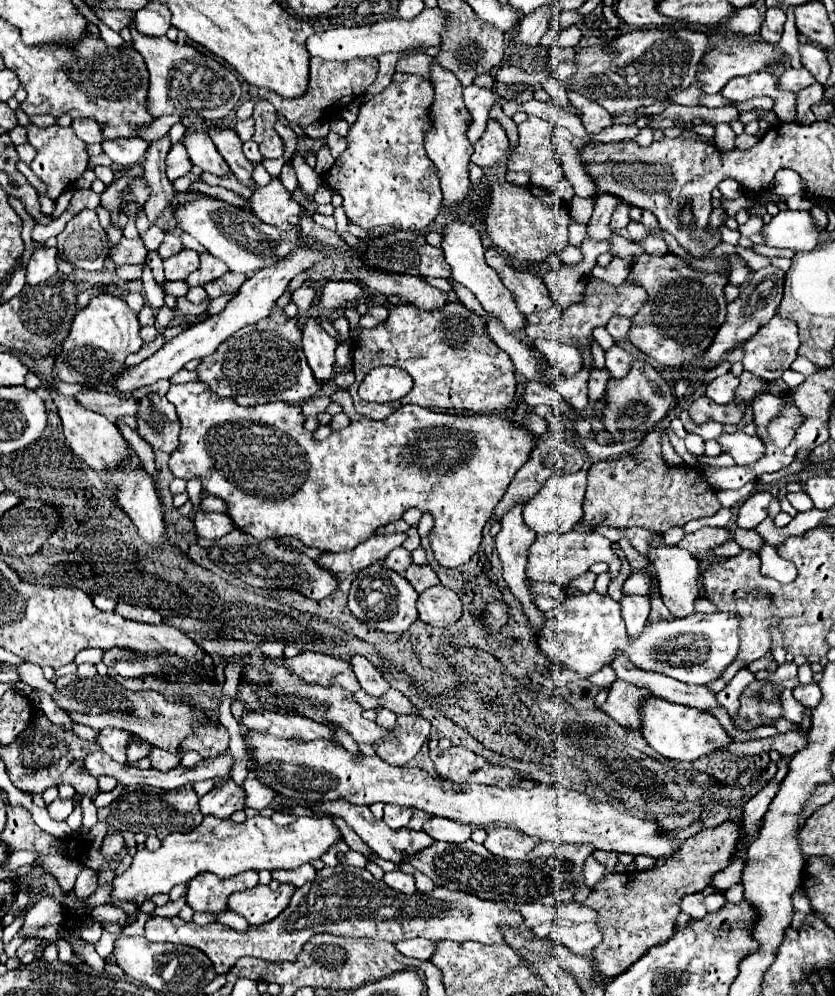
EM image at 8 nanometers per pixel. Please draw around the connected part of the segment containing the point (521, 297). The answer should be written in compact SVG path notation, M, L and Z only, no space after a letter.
M486 246L484 254L486 254L486 262L498 272L504 286L510 288L510 292L514 292L518 300L518 308L522 308L526 316L554 306L554 302L550 300L550 294L546 292L546 284L538 276L530 274L528 270L514 268L508 256L498 252L494 246Z

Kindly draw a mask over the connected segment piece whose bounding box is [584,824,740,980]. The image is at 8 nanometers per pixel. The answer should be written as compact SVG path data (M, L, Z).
M722 824L718 828L698 832L690 836L678 854L664 862L660 868L644 872L610 872L592 890L592 896L584 902L594 908L604 922L600 922L602 942L594 948L594 964L600 980L610 980L622 974L630 964L642 958L650 948L668 942L676 932L676 918L680 914L680 902L686 894L702 892L710 876L724 870L736 850L736 840L740 838L740 824Z

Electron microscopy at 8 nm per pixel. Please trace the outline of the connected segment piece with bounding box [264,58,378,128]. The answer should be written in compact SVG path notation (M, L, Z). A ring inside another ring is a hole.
M310 58L310 84L308 84L308 100L298 98L298 100L282 100L274 92L266 92L264 98L268 98L276 112L282 114L288 122L298 124L302 128L322 122L328 118L334 118L346 104L356 100L358 96L364 94L364 90L376 80L378 74L378 62L374 58L352 58L346 62L330 62L322 58Z

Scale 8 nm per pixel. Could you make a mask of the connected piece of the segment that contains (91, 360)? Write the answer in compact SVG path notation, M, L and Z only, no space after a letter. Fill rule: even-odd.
M114 294L94 296L90 304L74 316L72 330L64 340L62 352L56 356L56 376L62 382L76 382L82 386L102 386L112 382L114 376L122 372L126 356L138 352L142 346L138 328L138 316L122 298Z

